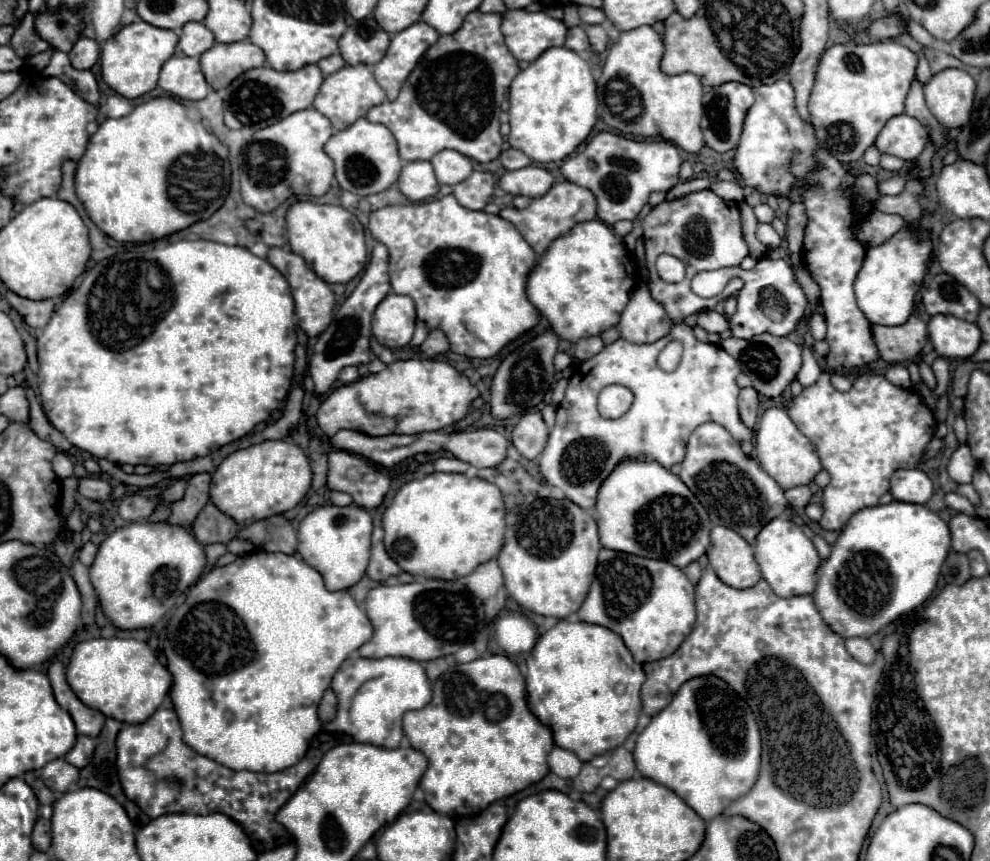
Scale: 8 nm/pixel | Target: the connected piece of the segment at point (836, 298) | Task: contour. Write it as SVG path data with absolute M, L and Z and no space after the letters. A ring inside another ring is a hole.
M819 150L817 158L821 166L809 174L807 192L803 194L803 204L807 206L809 224L805 230L805 246L803 246L803 262L811 272L813 280L821 288L821 306L825 310L827 320L827 344L829 356L827 364L831 368L855 368L869 364L879 358L877 346L871 336L871 324L859 310L853 294L855 276L865 258L865 246L853 240L853 224L857 218L853 216L853 200L845 194L845 188L851 186L853 176L841 166L839 160L831 158L831 154Z

